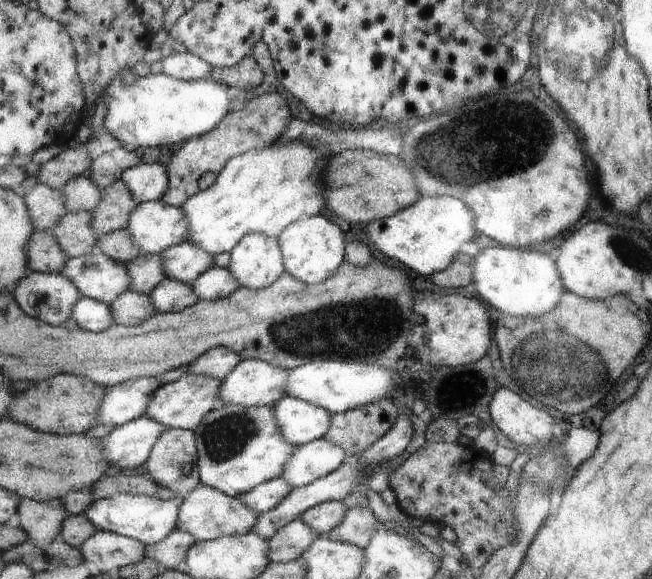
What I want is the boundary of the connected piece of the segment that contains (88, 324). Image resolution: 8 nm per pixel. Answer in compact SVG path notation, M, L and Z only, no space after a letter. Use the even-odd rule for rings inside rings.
M86 296L76 304L73 318L83 329L97 333L117 325L110 304Z

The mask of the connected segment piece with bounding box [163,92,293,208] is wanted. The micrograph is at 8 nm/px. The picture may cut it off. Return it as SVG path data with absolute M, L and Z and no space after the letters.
M278 92L265 93L246 101L243 105L229 109L215 129L198 138L192 138L173 156L170 162L172 186L163 201L183 208L190 198L195 197L201 191L200 179L204 173L217 175L222 172L232 157L250 150L262 150L262 148L275 145L286 132L286 126L292 122L291 110L288 101Z

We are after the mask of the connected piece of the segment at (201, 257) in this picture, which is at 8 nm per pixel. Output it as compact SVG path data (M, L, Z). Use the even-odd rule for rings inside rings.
M191 241L166 250L162 256L168 277L188 284L193 284L202 274L215 266L214 256L208 254L204 246L198 246L196 242Z

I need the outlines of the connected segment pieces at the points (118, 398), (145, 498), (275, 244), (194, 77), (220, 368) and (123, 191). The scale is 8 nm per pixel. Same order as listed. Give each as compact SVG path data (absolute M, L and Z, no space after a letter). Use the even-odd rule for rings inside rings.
M144 377L109 387L100 414L98 425L122 426L148 414L154 394L162 388L159 377Z
M120 493L109 499L98 498L85 512L98 526L98 531L116 532L130 538L136 538L146 545L156 545L164 542L172 532L180 526L180 511L186 497L182 495L170 495L167 498L161 496L148 496L148 494Z
M260 232L248 233L231 250L227 268L240 287L258 290L272 286L286 269L279 239Z
M183 50L180 53L175 53L169 57L163 57L163 72L170 76L179 78L183 81L201 81L201 80L213 80L210 73L213 67L211 63L206 62L201 56L196 56L190 50Z
M226 346L207 350L203 357L198 358L192 365L191 372L194 374L204 374L212 378L226 378L240 364L240 354Z
M126 182L112 184L105 190L104 200L94 213L96 229L101 235L130 228L130 218L138 206L142 206L142 202L134 198L134 192Z

